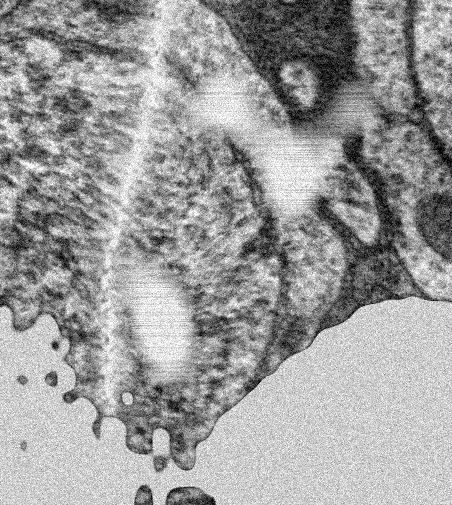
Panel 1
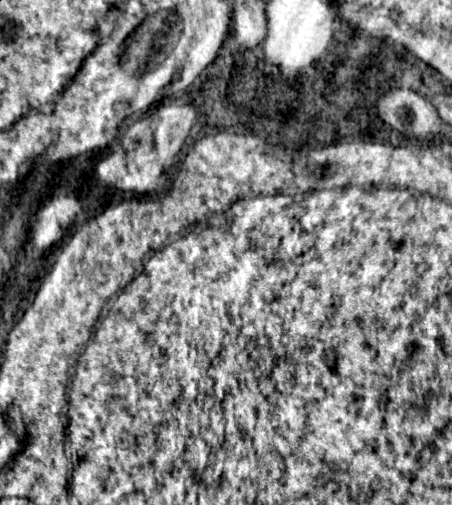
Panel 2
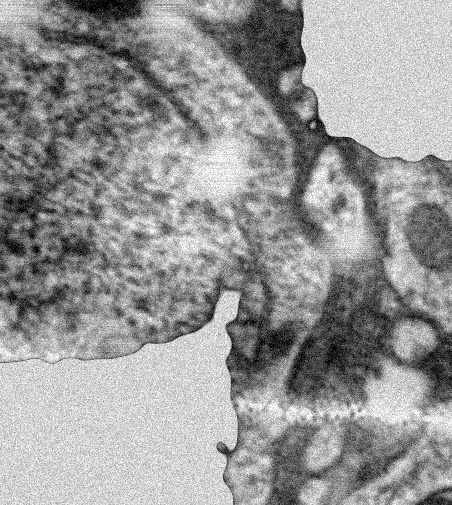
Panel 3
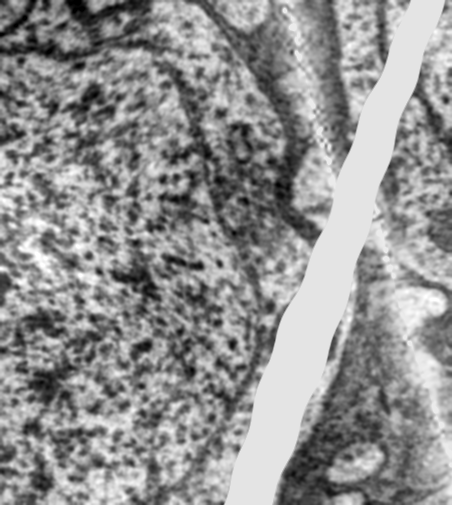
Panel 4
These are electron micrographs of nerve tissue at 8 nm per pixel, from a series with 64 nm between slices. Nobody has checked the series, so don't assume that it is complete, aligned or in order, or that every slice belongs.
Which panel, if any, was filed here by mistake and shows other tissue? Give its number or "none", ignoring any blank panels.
none

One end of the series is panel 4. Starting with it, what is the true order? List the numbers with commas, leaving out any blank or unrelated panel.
4, 3, 1, 2

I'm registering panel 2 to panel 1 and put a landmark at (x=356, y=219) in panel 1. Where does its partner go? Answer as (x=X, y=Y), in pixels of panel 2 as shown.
(x=170, y=133)

